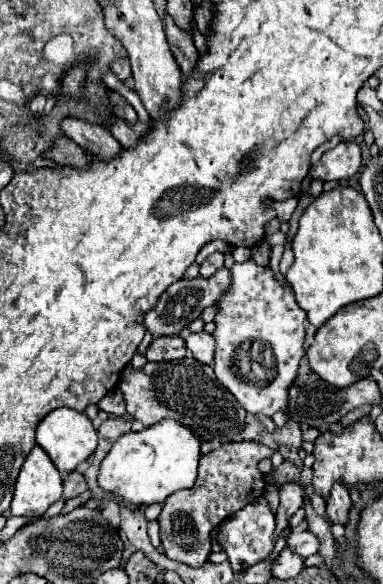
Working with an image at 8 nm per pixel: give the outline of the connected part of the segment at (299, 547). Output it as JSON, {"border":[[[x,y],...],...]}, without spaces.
{"border":[[[302,524],[296,526],[296,528],[292,528],[292,534],[286,538],[286,546],[294,554],[298,554],[302,558],[318,552],[318,540],[316,540],[316,536],[312,536],[308,530],[304,530]]]}

